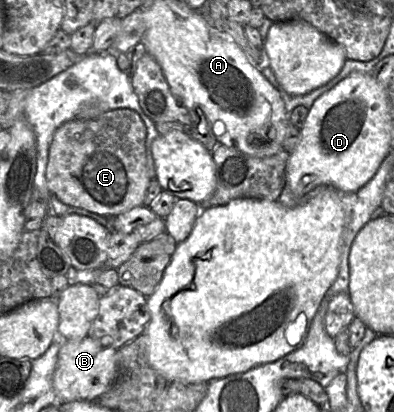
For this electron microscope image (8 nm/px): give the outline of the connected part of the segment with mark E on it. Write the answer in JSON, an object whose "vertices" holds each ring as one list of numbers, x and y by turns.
{"vertices":[[115,109,94,119,74,118,56,129,49,147,46,183,50,194,62,203,86,209,104,217,116,217,142,206,150,183,146,160,147,129,138,113]]}

